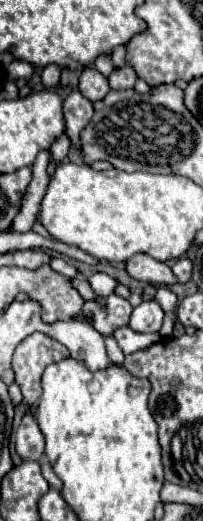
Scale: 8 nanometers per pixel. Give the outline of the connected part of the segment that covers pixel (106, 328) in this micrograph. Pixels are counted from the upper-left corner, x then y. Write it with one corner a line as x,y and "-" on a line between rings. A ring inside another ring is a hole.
113,292
109,296
95,296
93,300
85,300
81,314
77,314
75,320
87,322
103,336
113,336
115,328
129,326
131,312
131,304

